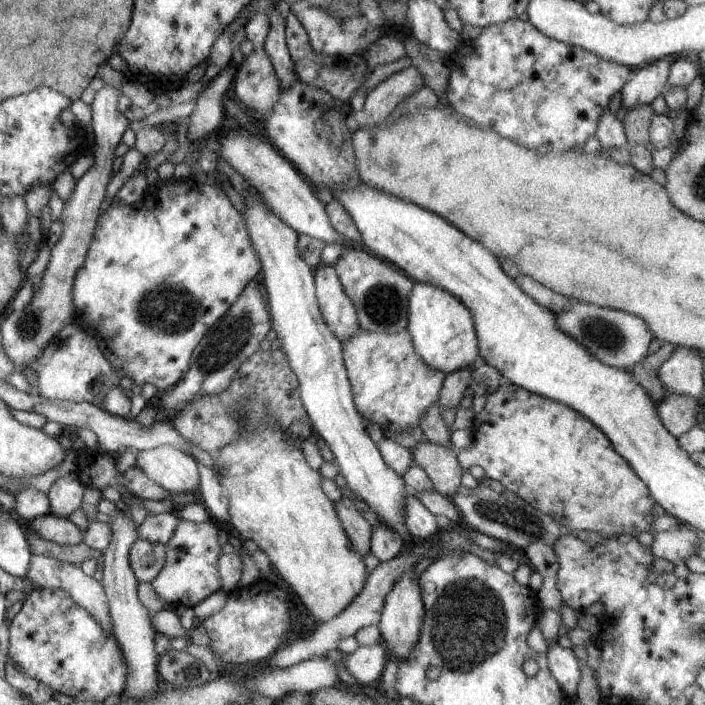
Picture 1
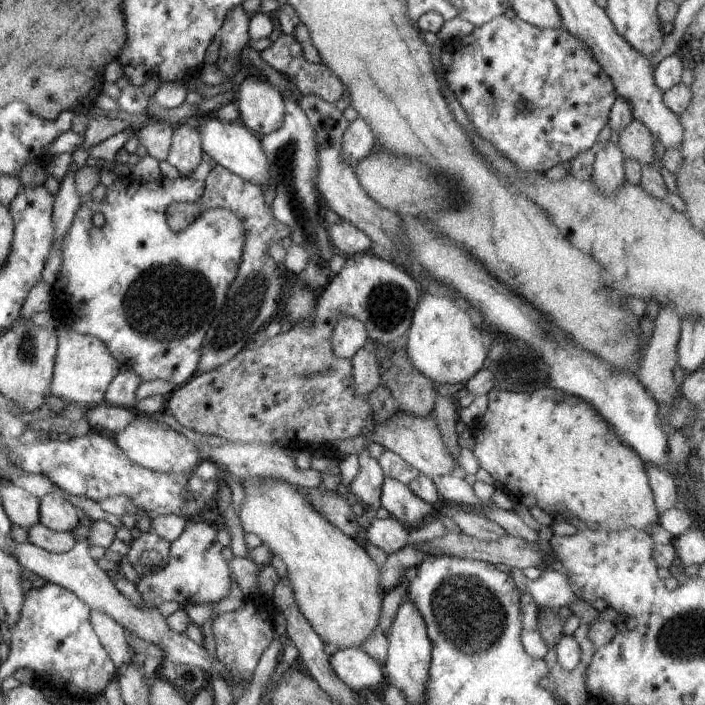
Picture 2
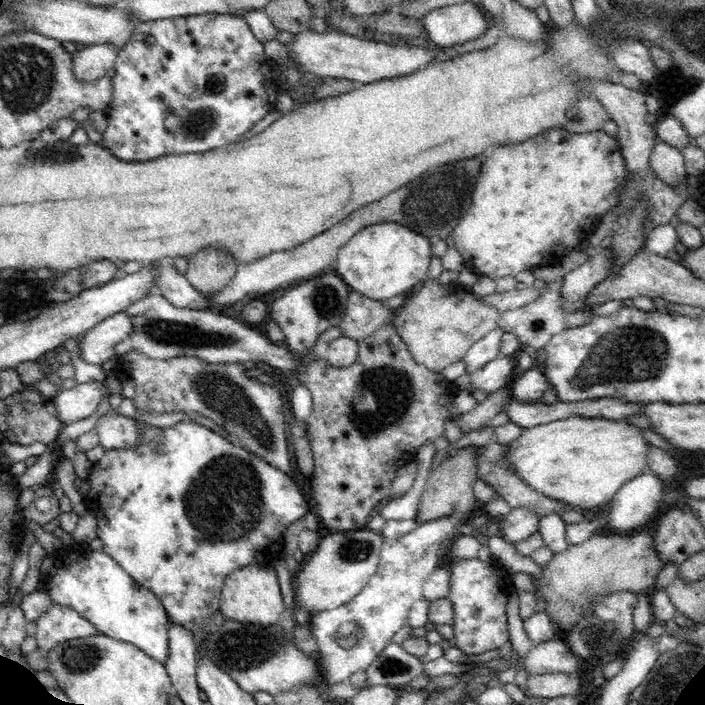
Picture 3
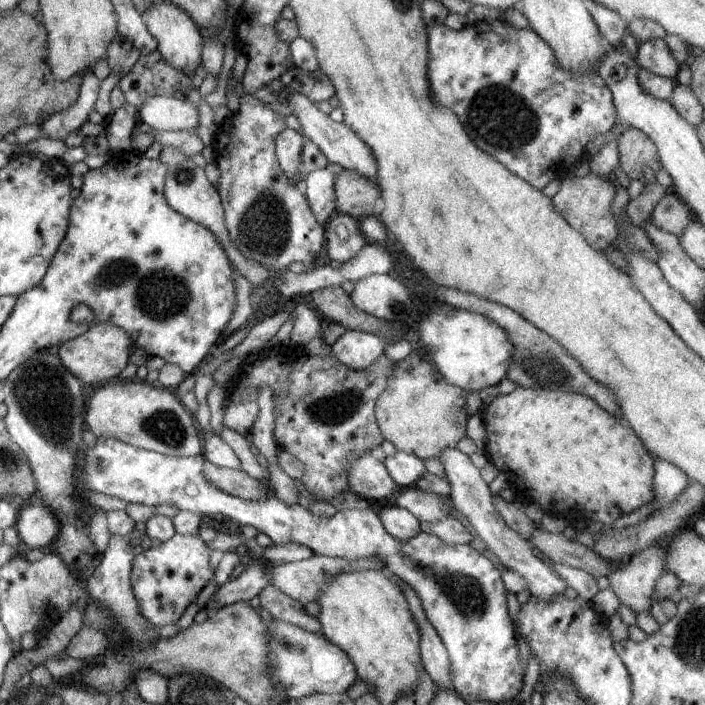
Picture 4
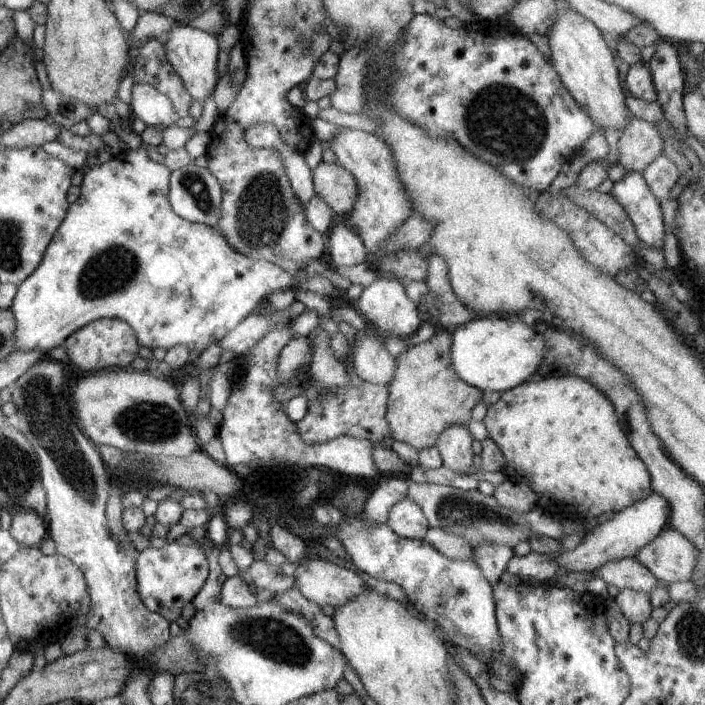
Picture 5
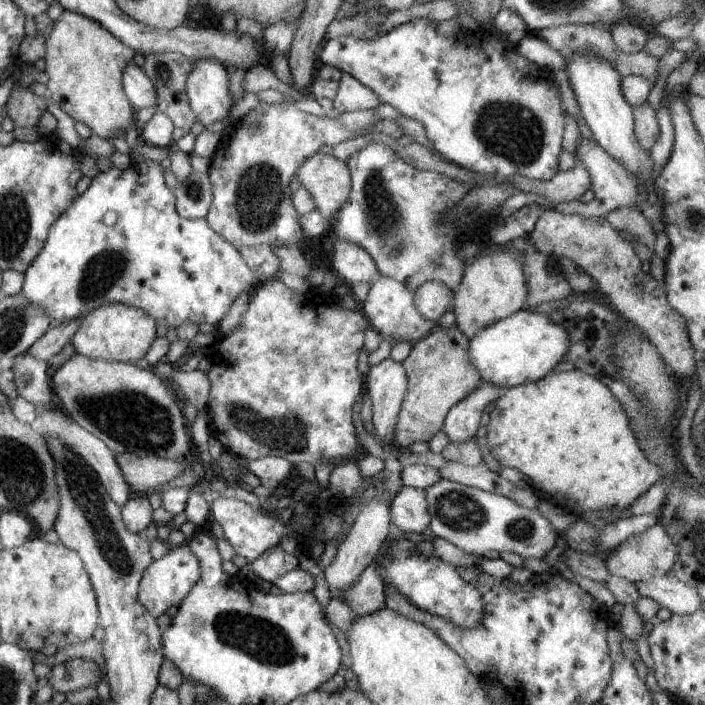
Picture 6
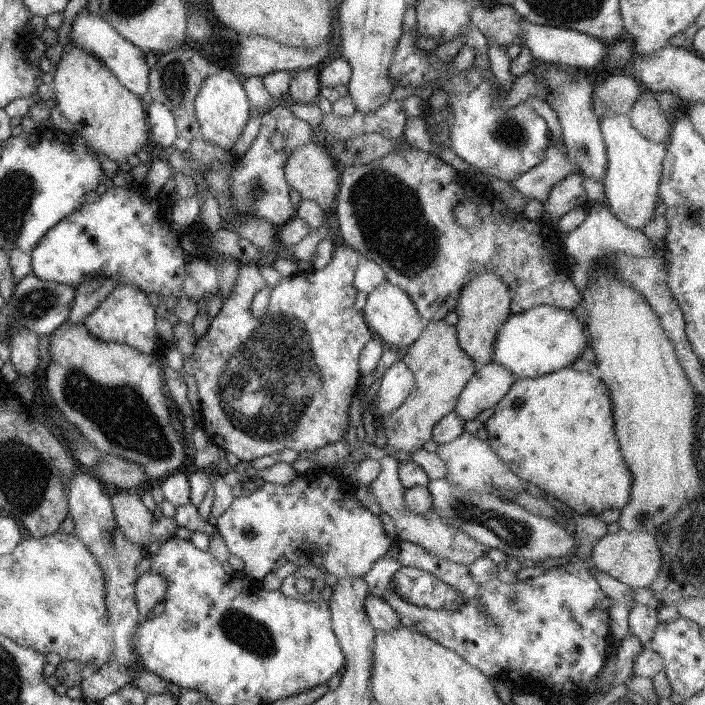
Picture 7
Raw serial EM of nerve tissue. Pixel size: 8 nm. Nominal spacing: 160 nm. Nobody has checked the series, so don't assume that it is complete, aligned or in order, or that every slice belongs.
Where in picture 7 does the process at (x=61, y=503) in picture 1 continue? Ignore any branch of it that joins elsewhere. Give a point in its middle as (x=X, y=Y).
(x=5, y=538)

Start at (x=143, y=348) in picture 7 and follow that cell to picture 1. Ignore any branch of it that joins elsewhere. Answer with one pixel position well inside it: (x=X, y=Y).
(x=74, y=369)

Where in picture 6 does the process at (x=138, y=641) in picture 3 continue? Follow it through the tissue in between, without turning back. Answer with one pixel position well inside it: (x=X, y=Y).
(x=30, y=184)

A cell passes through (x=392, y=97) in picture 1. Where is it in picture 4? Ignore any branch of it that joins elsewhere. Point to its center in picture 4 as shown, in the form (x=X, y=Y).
(x=318, y=187)

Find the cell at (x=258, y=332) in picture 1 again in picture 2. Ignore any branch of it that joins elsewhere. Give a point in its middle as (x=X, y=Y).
(x=258, y=290)

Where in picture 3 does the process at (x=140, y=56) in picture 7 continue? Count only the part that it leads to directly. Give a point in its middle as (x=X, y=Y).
(x=82, y=400)

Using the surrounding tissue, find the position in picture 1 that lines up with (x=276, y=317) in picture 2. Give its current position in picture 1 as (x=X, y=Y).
(x=276, y=317)

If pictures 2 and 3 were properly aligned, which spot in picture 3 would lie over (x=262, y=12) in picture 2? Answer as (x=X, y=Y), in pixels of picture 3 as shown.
(x=5, y=294)

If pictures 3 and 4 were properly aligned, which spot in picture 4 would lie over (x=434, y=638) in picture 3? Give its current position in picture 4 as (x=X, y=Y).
(x=127, y=545)

